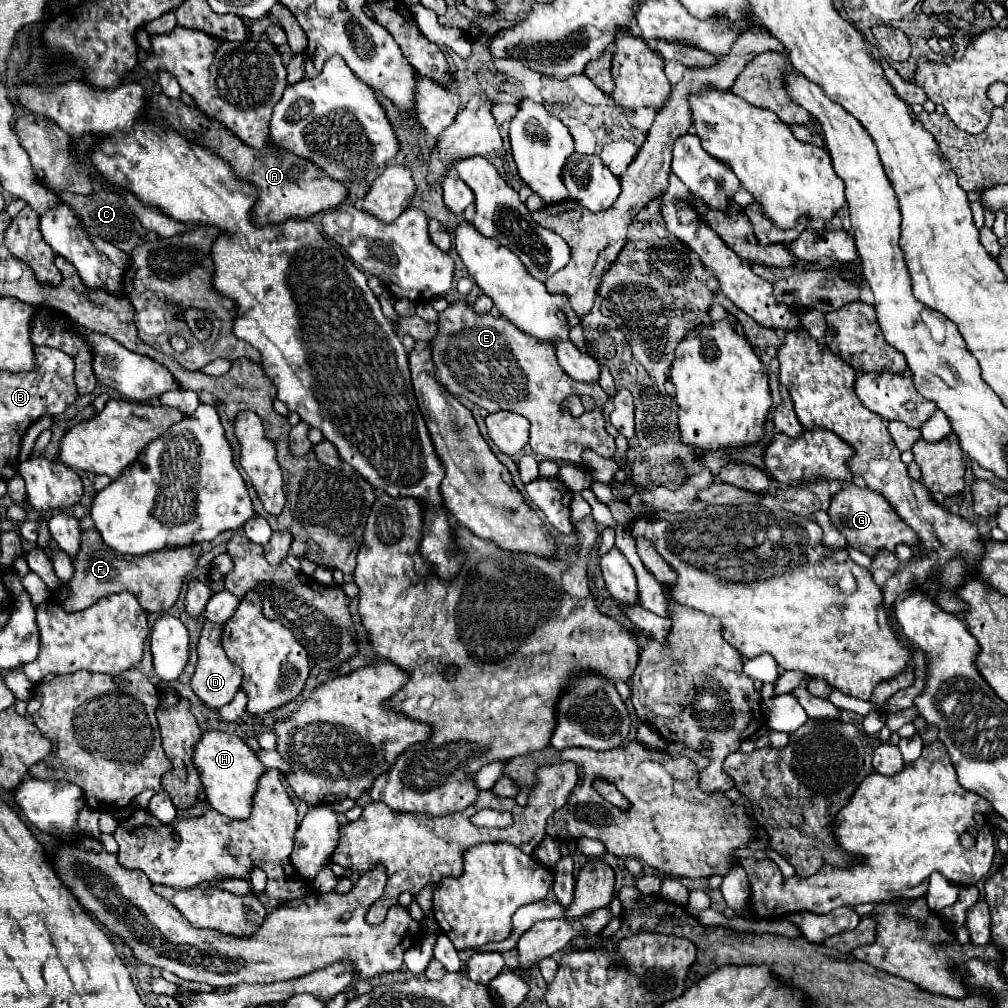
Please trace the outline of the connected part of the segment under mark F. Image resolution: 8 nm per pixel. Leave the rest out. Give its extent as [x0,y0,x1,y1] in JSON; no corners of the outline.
[56,528,202,612]

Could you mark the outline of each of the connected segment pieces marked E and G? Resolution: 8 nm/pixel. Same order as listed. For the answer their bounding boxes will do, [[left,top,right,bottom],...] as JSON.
[[430,302,616,466],[828,484,918,556]]

